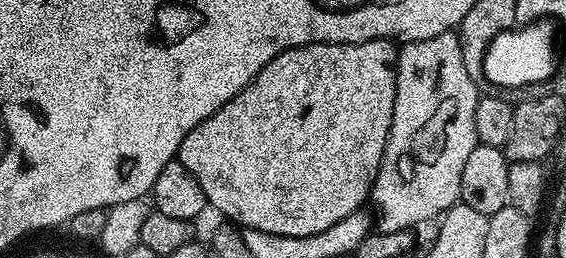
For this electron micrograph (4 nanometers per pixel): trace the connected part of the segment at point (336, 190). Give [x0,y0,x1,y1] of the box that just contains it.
[176,38,398,236]

